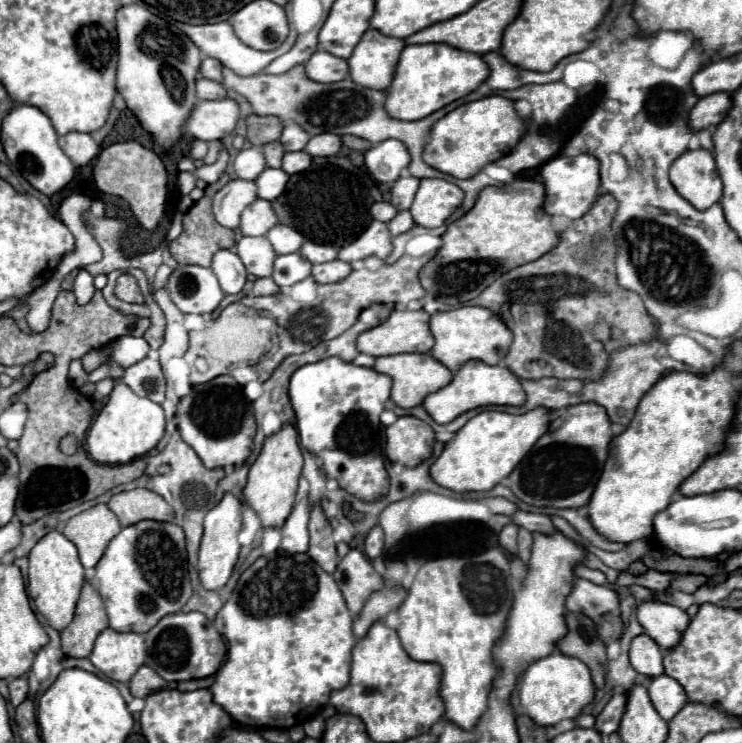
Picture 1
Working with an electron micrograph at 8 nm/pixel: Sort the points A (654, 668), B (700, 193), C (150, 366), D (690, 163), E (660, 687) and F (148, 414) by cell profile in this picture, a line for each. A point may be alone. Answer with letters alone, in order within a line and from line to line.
A
B D
C
E
F

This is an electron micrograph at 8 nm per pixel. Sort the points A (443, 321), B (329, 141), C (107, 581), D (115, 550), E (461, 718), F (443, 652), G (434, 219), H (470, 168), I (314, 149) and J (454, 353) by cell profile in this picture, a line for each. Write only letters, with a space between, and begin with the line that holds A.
A J
B I
C D
E F
G
H

